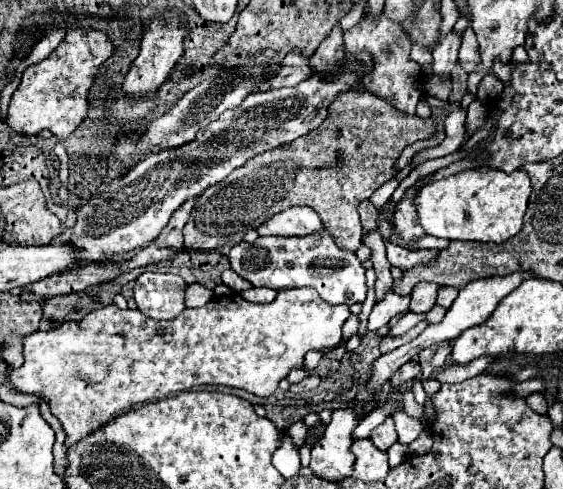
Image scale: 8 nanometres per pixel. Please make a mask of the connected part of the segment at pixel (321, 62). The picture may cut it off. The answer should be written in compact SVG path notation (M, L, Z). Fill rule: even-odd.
M341 24L333 26L331 34L321 42L321 46L317 48L317 52L311 56L311 66L315 72L323 72L323 70L331 70L337 68L345 56L345 42L343 42L343 30Z

